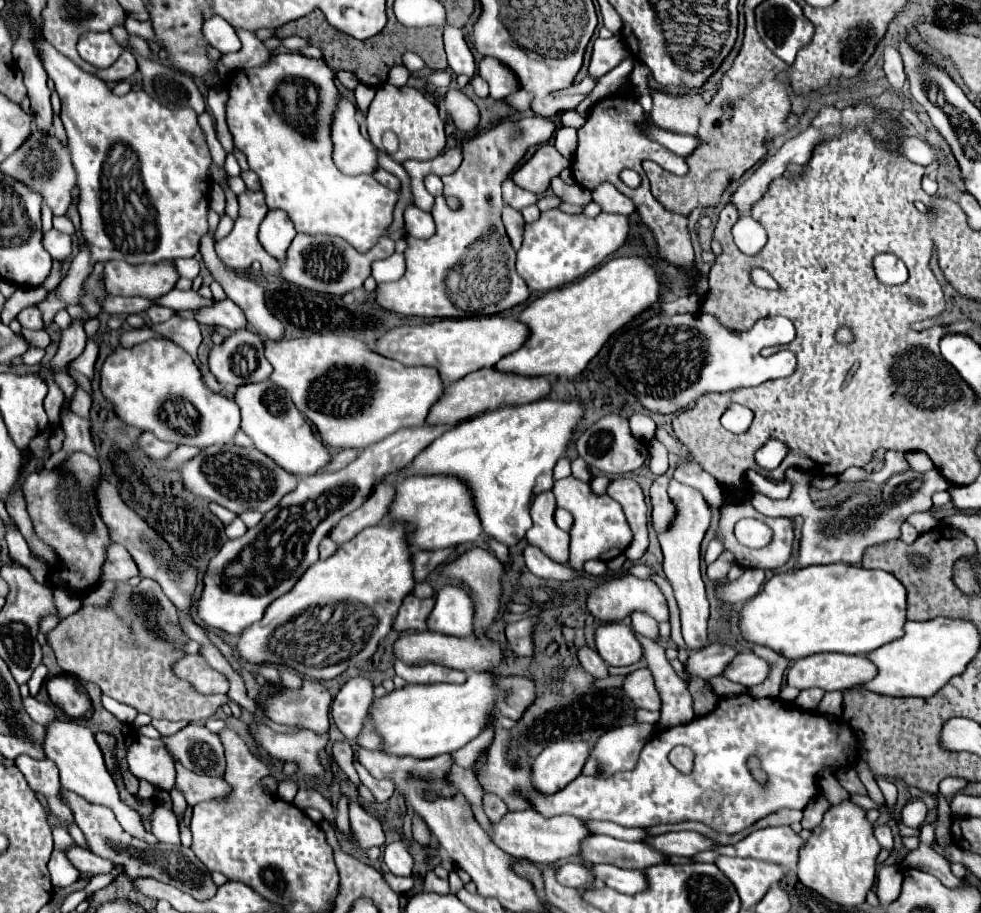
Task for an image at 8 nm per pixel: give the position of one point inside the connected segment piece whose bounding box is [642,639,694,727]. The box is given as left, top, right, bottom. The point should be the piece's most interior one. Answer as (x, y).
(676, 700)

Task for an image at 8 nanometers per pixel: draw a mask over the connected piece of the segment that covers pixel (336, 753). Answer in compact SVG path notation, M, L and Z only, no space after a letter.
M344 739L344 741L336 741L336 743L332 745L332 759L334 759L334 761L338 763L338 767L350 777L350 781L354 783L354 787L356 787L356 791L358 791L358 787L360 787L360 779L358 779L356 769L352 767L354 753L352 753L350 743L346 743L346 739Z

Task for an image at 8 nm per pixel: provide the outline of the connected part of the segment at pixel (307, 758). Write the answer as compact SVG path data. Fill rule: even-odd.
M254 723L254 739L274 759L296 761L302 773L312 773L312 775L324 773L324 767L320 767L318 751L326 747L328 735L316 735L308 729L292 735L280 735L274 733L270 727Z

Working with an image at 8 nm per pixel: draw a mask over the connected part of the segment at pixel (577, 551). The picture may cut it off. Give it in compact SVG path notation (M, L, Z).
M566 477L554 483L554 495L556 503L562 509L568 509L574 515L574 525L570 529L570 567L582 571L582 563L588 559L600 559L610 561L626 551L626 547L632 543L632 531L626 523L624 511L618 501L614 501L608 495L596 495L590 487L590 483L576 481L574 477Z

